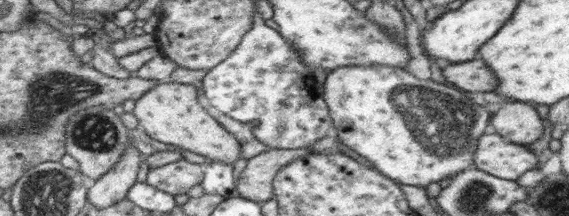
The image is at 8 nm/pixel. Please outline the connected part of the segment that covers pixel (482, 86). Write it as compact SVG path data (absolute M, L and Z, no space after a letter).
M479 57L472 61L443 63L442 75L460 92L491 92L497 89L497 80L493 78L492 70L489 70L485 64Z

